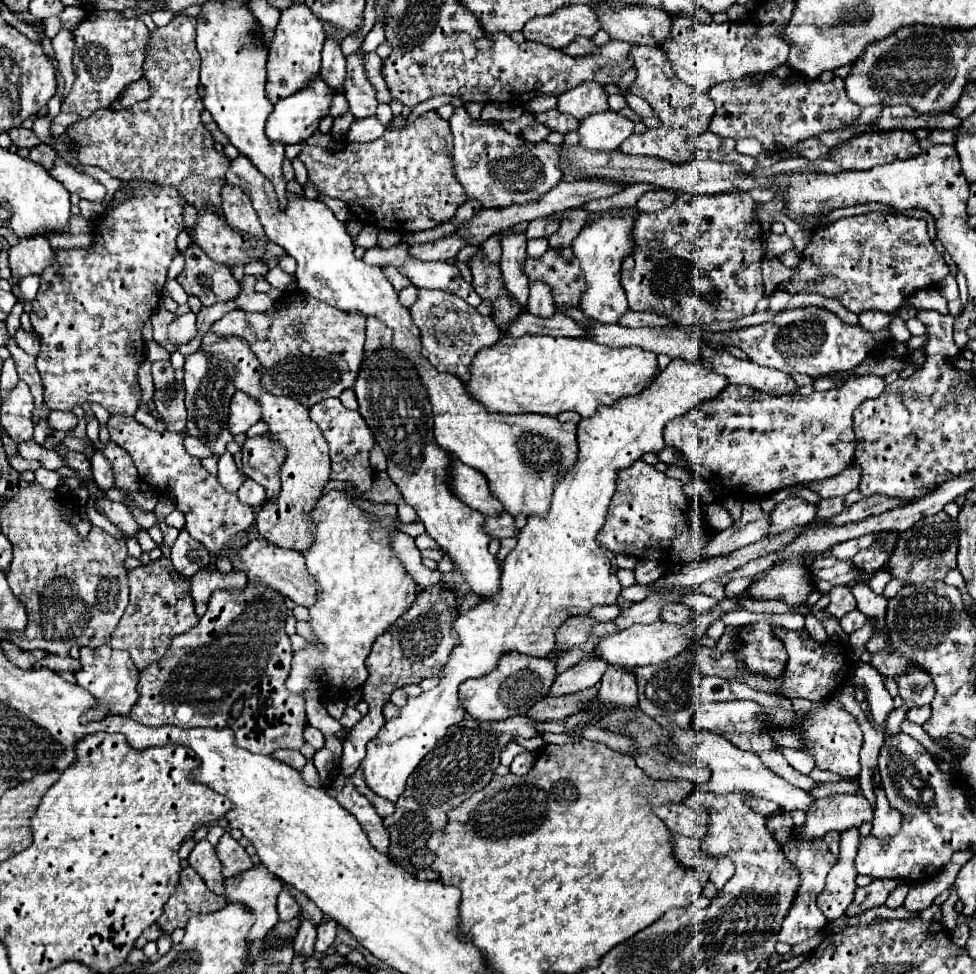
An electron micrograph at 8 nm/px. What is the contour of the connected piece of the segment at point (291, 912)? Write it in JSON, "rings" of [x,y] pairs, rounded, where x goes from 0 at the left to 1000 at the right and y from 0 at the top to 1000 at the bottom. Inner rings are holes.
{"rings":[[[293,912],[285,920],[285,938],[287,938],[287,945],[291,945],[291,947],[307,940],[307,930],[303,928],[303,924],[297,920],[297,916]]]}

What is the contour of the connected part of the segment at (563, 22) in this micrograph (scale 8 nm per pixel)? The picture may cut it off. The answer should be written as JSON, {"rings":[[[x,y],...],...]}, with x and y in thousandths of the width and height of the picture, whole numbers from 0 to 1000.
{"rings":[[[578,6],[568,14],[545,18],[537,27],[539,41],[549,41],[570,51],[580,49],[592,37],[609,37],[615,31],[615,16],[607,6]]]}

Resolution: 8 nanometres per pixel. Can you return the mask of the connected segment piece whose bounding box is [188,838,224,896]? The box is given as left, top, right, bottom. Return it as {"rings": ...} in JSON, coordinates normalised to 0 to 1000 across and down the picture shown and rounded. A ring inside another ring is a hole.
{"rings":[[[209,860],[201,864],[199,873],[193,879],[193,887],[207,899],[213,914],[230,920],[230,899],[227,899],[227,885],[219,875],[219,869]]]}

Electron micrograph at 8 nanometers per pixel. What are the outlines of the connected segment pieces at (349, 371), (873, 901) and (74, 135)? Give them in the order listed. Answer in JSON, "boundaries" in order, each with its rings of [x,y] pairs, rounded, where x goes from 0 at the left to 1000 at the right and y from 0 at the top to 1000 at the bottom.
{"boundaries":[[[[293,300],[283,308],[283,314],[277,320],[258,322],[242,318],[219,331],[213,341],[223,345],[244,345],[252,349],[268,374],[268,394],[273,398],[324,398],[322,405],[309,402],[303,407],[307,415],[318,419],[328,411],[348,407],[355,398],[363,396],[373,368],[373,329],[375,326],[371,322],[348,320],[328,308],[322,308],[320,304],[314,304],[311,300]]],[[[895,903],[893,908],[889,908],[885,912],[877,912],[875,926],[867,934],[867,938],[877,940],[877,938],[883,938],[889,932],[904,930],[908,926],[910,918],[922,908],[932,908],[932,903]]],[[[182,14],[174,21],[172,27],[160,29],[154,33],[154,45],[150,49],[150,64],[148,64],[148,80],[152,82],[156,97],[150,103],[143,103],[135,111],[115,113],[105,111],[96,115],[88,123],[80,123],[80,127],[74,127],[68,133],[68,146],[74,152],[78,164],[82,168],[92,168],[109,175],[115,183],[121,185],[152,185],[160,191],[176,191],[182,195],[182,199],[197,209],[201,216],[217,214],[225,222],[227,218],[227,191],[232,189],[232,175],[236,170],[236,164],[219,154],[219,144],[215,136],[209,131],[205,123],[205,115],[209,113],[207,103],[203,101],[203,74],[205,74],[205,57],[199,45],[199,33],[201,33],[201,18],[195,18],[191,14]]]]}

